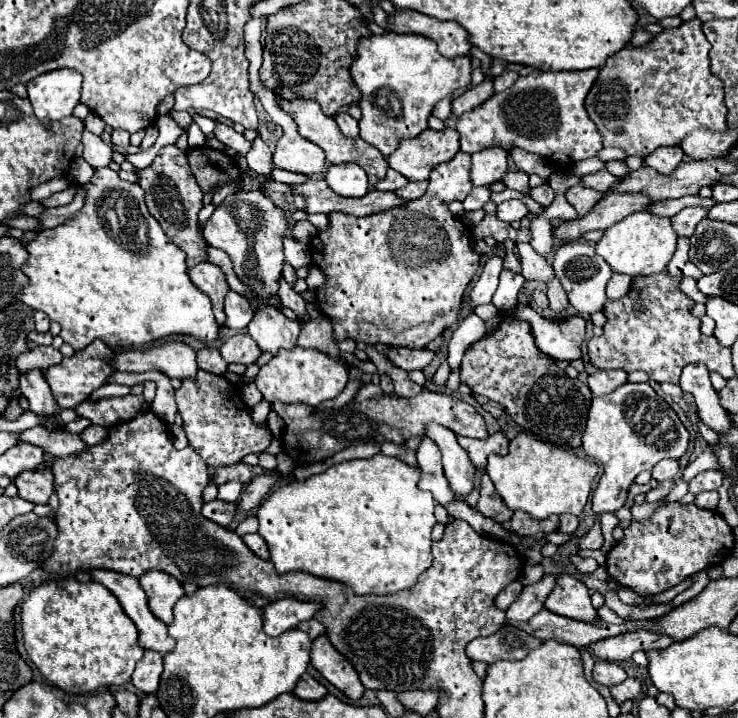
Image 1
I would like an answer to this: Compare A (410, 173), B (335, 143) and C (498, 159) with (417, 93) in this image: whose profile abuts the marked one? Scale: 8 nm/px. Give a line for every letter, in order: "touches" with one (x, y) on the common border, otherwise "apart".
A: touches (407, 139)
B: touches (378, 150)
C: apart

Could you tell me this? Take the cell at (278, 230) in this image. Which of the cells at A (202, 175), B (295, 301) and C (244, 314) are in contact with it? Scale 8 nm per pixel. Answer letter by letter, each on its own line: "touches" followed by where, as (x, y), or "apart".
A: touches (250, 190)
B: touches (279, 288)
C: touches (250, 306)

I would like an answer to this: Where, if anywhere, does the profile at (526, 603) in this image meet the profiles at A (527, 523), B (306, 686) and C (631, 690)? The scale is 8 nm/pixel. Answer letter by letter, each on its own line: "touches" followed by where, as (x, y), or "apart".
A: apart
B: apart
C: apart

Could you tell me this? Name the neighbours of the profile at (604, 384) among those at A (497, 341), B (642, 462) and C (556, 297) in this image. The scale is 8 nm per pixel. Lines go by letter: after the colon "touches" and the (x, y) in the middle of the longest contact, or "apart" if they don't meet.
A: touches (590, 389)
B: touches (611, 391)
C: apart

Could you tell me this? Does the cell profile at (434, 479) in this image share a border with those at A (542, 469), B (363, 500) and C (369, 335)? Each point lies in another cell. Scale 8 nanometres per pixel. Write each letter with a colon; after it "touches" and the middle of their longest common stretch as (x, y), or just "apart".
A: apart
B: touches (423, 489)
C: apart

